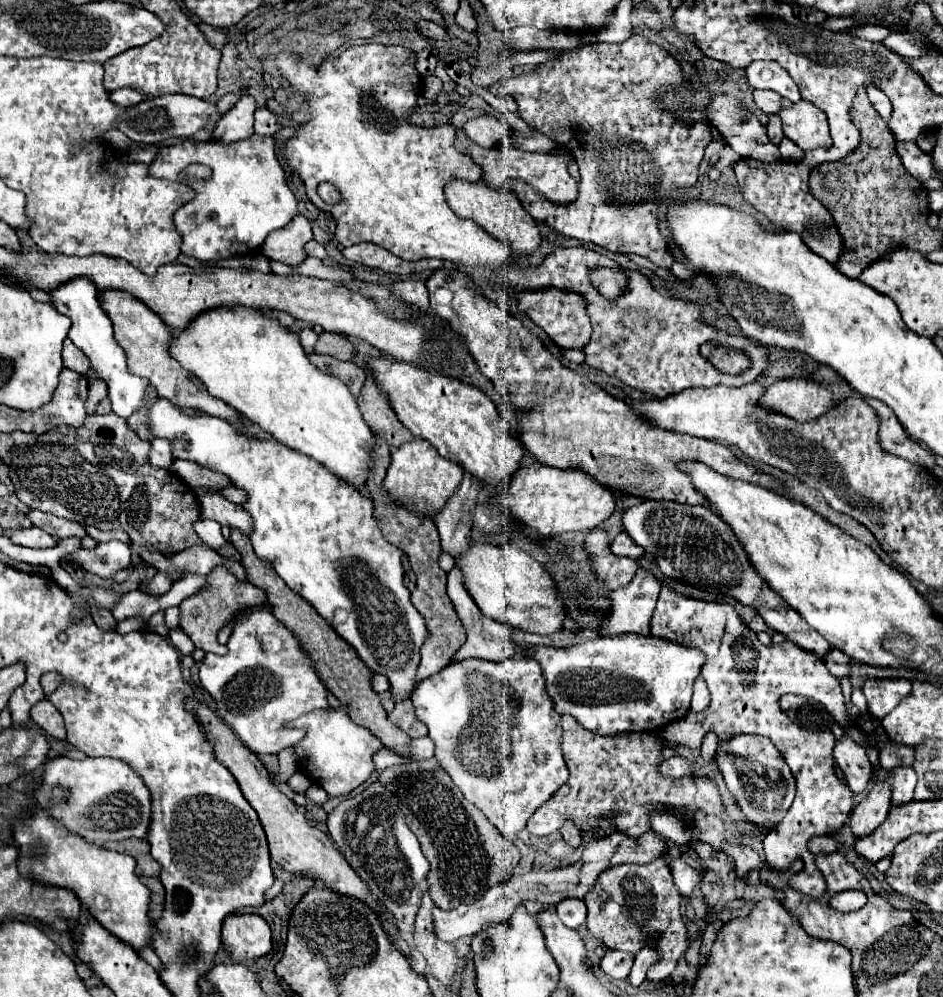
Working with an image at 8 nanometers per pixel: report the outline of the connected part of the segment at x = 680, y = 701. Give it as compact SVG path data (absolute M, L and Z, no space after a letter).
M622 635L622 637L598 637L574 647L518 647L514 659L536 659L542 665L546 677L548 695L560 715L572 715L576 721L598 735L620 735L628 731L652 731L662 729L670 721L684 717L690 711L692 687L700 669L704 665L704 653L698 649L688 649L678 643L660 637L642 635Z

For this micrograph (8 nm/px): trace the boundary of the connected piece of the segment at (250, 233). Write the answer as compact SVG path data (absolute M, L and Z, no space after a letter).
M250 135L244 141L234 143L220 143L220 141L182 141L168 147L162 147L156 155L156 159L150 163L150 177L156 179L168 179L182 181L181 173L184 168L193 163L202 163L212 169L212 175L204 181L186 180L186 185L196 191L194 199L180 207L180 211L174 215L176 231L182 237L182 253L196 257L200 261L218 261L232 255L246 255L262 247L266 235L270 231L286 227L296 215L298 215L298 201L292 193L292 189L286 183L284 169L276 157L276 137L274 135Z

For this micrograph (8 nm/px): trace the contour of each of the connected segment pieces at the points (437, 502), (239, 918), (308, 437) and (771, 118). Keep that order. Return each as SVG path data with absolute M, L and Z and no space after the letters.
M414 439L392 451L392 463L384 477L384 489L398 505L412 505L420 513L438 513L456 493L462 481L462 467L450 459L442 459L438 451L424 439Z
M228 915L222 923L222 947L232 961L258 959L272 949L272 933L260 915Z
M216 307L200 313L186 329L170 331L170 355L190 373L194 373L210 391L212 397L222 399L238 413L268 431L276 441L296 449L314 461L326 465L338 477L354 487L364 487L368 477L368 451L374 445L374 433L362 419L356 399L348 393L342 381L334 375L322 373L314 367L304 353L300 339L290 329L282 327L276 319L264 317L256 309L246 307Z
M768 115L768 137L770 137L770 141L774 143L774 145L780 145L780 141L782 141L782 127L780 127L780 123L778 123L778 115Z

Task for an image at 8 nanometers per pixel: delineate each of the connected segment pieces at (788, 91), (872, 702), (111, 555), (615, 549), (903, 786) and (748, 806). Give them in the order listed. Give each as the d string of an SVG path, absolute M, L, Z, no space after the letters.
M754 61L746 67L748 83L754 89L770 89L776 93L782 93L782 97L788 97L790 101L800 101L798 85L792 81L792 77L776 63L776 61Z
M869 678L864 682L862 691L868 701L868 713L882 721L904 697L910 695L912 685L904 679Z
M122 541L98 543L94 549L78 549L70 555L86 571L110 579L114 573L131 565L131 547Z
M620 532L614 539L610 546L611 551L621 557L629 557L635 560L640 559L645 553L642 547L636 545L629 535L624 532Z
M894 767L888 771L888 777L884 779L886 785L892 789L892 805L904 805L914 799L914 787L916 787L916 775L912 767Z
M736 735L734 739L722 743L716 753L716 761L728 791L734 795L734 801L742 811L742 817L752 825L766 829L776 827L794 801L796 783L790 767L774 743L760 735Z

